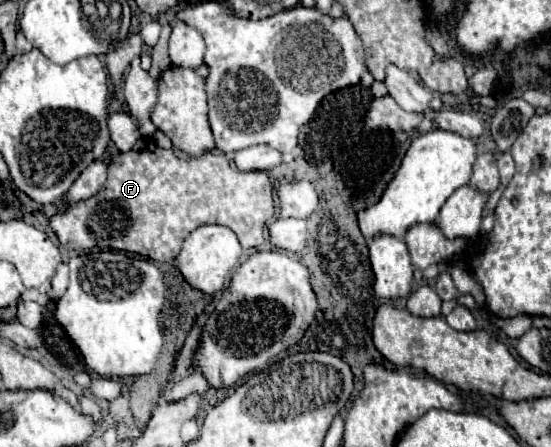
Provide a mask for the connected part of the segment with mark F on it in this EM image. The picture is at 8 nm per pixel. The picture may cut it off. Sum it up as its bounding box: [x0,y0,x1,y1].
[50,137,274,261]

